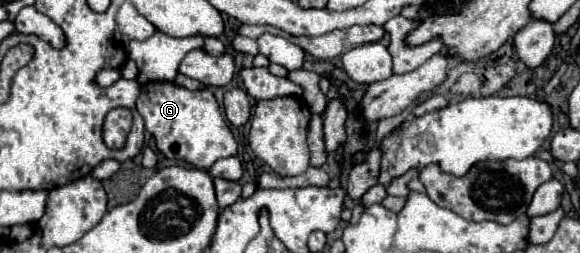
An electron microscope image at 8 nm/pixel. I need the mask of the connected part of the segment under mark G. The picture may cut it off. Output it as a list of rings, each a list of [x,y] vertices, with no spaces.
[[[150,82],[142,90],[138,102],[138,112],[144,118],[146,130],[154,136],[156,148],[172,160],[186,160],[196,168],[210,170],[218,158],[236,156],[236,140],[222,114],[214,94],[204,90],[188,90],[172,82]]]

